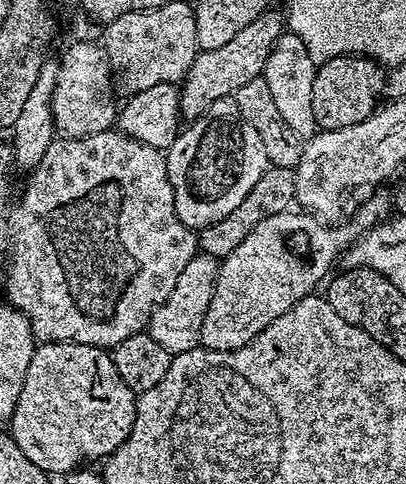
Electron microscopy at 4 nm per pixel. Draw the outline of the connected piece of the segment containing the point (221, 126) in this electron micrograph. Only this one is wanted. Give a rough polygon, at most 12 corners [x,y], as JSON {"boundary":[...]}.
{"boundary":[[231,97],[165,156],[177,219],[225,219],[269,167]]}

